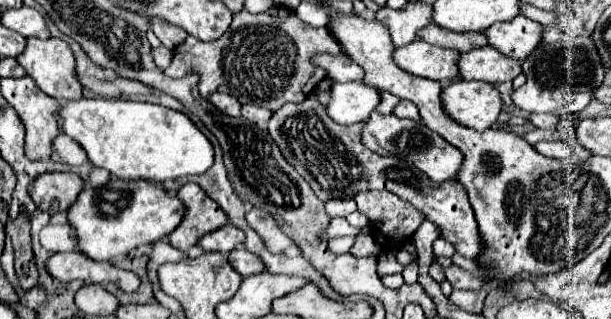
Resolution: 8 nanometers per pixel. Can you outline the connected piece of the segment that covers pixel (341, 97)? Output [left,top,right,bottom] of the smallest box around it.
[327,81,381,123]

